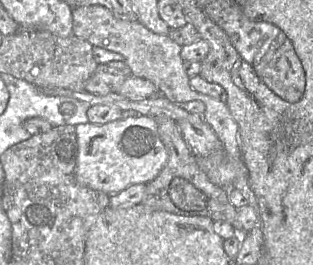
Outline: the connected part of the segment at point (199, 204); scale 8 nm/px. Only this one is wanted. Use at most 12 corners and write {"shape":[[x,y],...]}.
{"shape":[[155,120],[168,160],[141,204],[235,227],[230,188],[209,180],[174,120]]}

